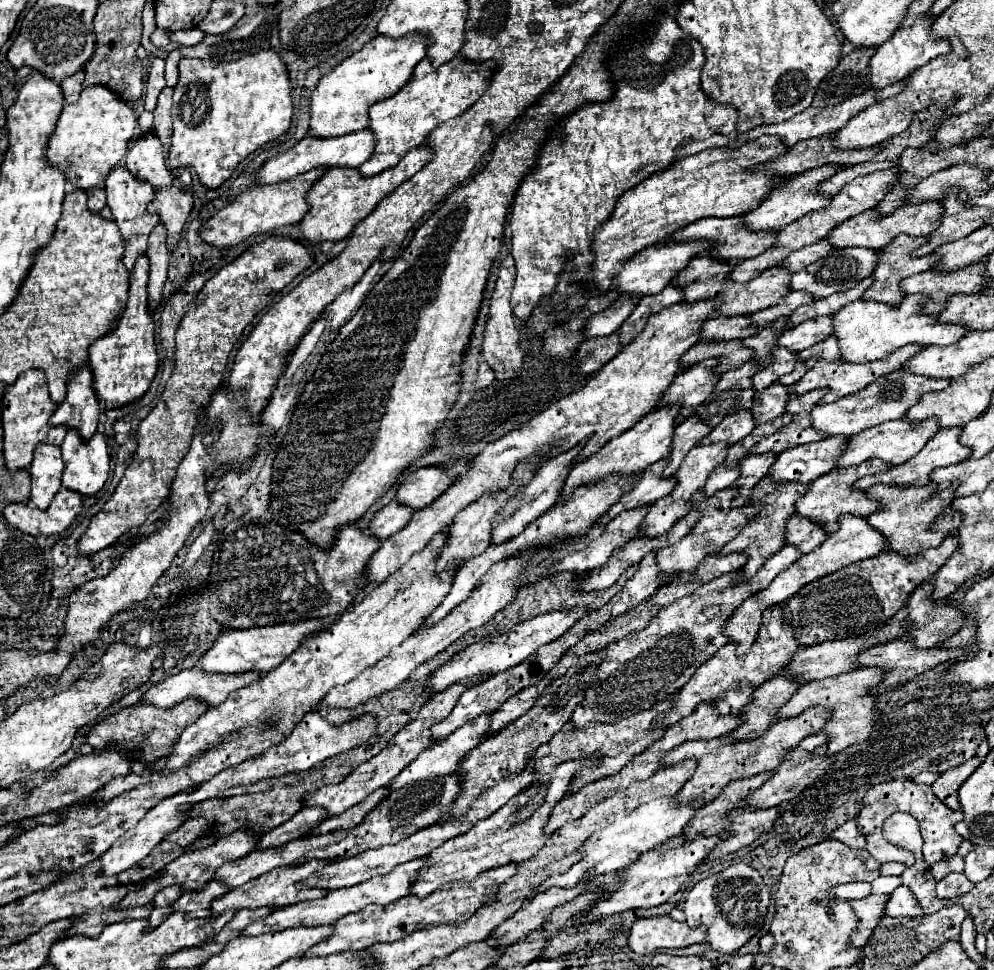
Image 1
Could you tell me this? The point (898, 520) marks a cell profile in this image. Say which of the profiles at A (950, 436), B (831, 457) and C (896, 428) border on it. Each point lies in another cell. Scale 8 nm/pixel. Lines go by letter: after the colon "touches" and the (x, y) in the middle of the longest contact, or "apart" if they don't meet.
A: touches (898, 485)
B: apart
C: apart

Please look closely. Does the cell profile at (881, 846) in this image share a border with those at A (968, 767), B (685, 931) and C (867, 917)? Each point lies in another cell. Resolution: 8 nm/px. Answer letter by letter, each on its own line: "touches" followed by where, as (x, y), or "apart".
A: touches (942, 801)
B: apart
C: apart

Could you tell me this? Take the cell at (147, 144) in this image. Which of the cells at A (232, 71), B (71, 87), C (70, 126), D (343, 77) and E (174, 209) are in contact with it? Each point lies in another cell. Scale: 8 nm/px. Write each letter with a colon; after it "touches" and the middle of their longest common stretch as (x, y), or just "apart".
A: touches (166, 161)
B: apart
C: touches (128, 148)
D: apart
E: touches (166, 188)

